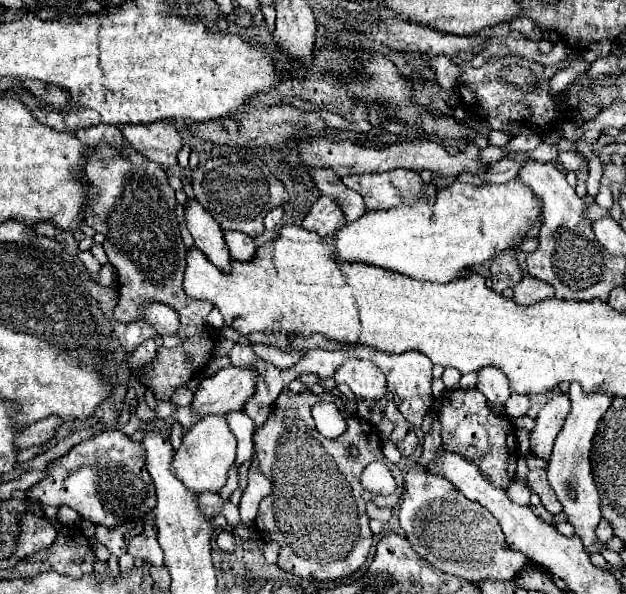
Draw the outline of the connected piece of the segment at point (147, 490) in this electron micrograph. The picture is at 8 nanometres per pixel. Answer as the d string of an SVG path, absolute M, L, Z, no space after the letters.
M104 431L48 465L48 475L28 491L28 499L54 507L68 505L80 517L112 529L150 515L156 505L156 491L144 467L142 445L120 431Z

